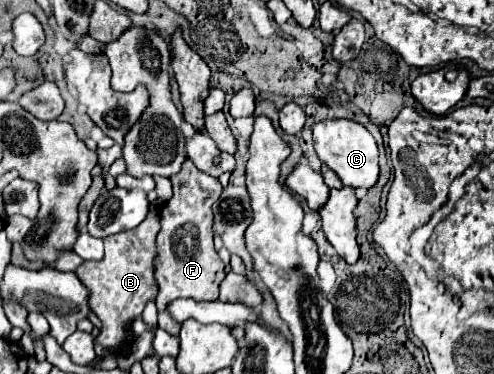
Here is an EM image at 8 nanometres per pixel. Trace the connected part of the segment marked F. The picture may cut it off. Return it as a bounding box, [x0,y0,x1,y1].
[155,159,225,335]

